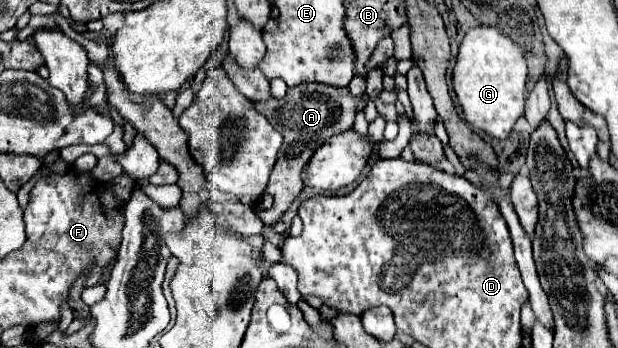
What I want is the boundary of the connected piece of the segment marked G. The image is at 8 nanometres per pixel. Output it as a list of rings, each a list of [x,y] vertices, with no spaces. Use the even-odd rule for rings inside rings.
[[[491,26],[471,28],[461,40],[451,80],[467,122],[493,138],[507,138],[525,110],[527,64],[521,50]]]

